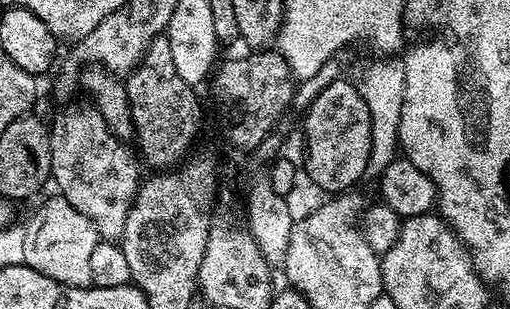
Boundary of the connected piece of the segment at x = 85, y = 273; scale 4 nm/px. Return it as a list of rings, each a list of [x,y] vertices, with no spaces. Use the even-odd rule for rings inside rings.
[[[61,197],[48,199],[37,209],[36,216],[24,227],[24,254],[27,266],[34,270],[44,267],[44,275],[49,275],[51,279],[59,283],[67,283],[70,287],[91,287],[90,253],[94,253],[94,245],[101,242],[101,239],[92,221],[74,209],[68,201]]]

